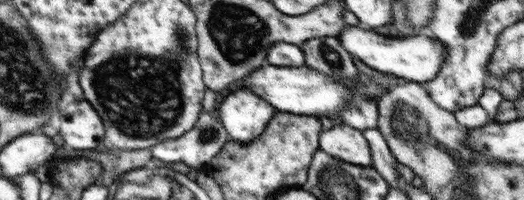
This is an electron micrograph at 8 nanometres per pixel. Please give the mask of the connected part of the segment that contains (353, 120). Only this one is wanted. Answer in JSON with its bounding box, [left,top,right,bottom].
[341,95,378,131]

